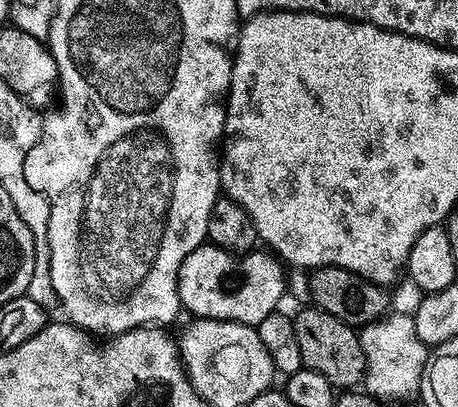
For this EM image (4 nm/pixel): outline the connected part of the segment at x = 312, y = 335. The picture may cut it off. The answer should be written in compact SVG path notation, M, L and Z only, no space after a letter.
M304 306L299 310L300 313L295 313L294 323L298 334L298 350L302 350L303 367L322 374L322 378L332 383L333 389L355 389L367 371L360 332L353 325L334 318L334 314L326 314L326 310L321 308Z

